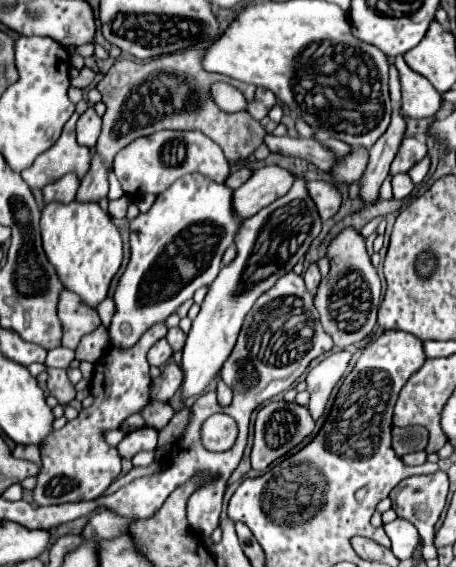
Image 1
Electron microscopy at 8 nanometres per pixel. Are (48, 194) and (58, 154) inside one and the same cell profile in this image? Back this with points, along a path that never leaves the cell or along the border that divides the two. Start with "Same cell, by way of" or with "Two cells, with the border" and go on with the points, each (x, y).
Two cells, with the border (42, 189), (47, 184), (62, 179), (68, 173), (77, 175), (81, 179)

